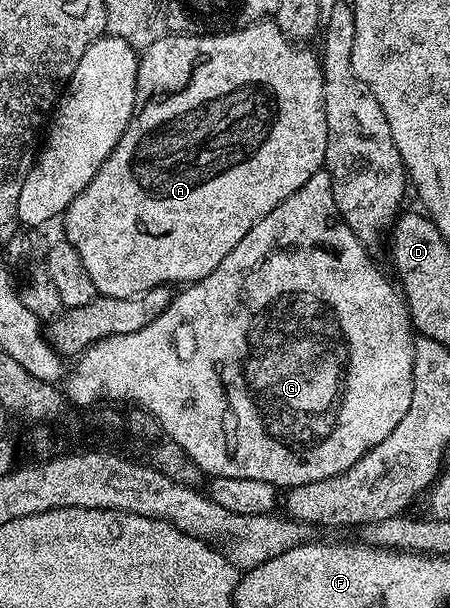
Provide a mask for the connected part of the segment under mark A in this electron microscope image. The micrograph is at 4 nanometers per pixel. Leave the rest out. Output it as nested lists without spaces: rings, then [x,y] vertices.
[[[273,18],[261,19],[259,23],[248,23],[237,29],[221,33],[194,33],[198,35],[182,35],[183,33],[167,33],[152,45],[148,45],[138,60],[138,76],[136,77],[136,101],[134,115],[130,124],[124,129],[120,141],[112,149],[110,156],[100,165],[96,177],[88,181],[88,185],[68,205],[61,216],[60,224],[66,230],[65,242],[72,244],[76,253],[80,253],[80,261],[84,261],[84,269],[88,269],[88,277],[92,277],[92,285],[99,295],[108,297],[128,297],[143,295],[148,289],[162,287],[173,283],[189,285],[208,277],[240,241],[244,241],[244,233],[263,219],[284,197],[296,193],[308,177],[323,170],[328,149],[328,121],[324,109],[324,89],[322,88],[322,65],[317,54],[314,55],[306,45],[295,45],[275,25]]]

